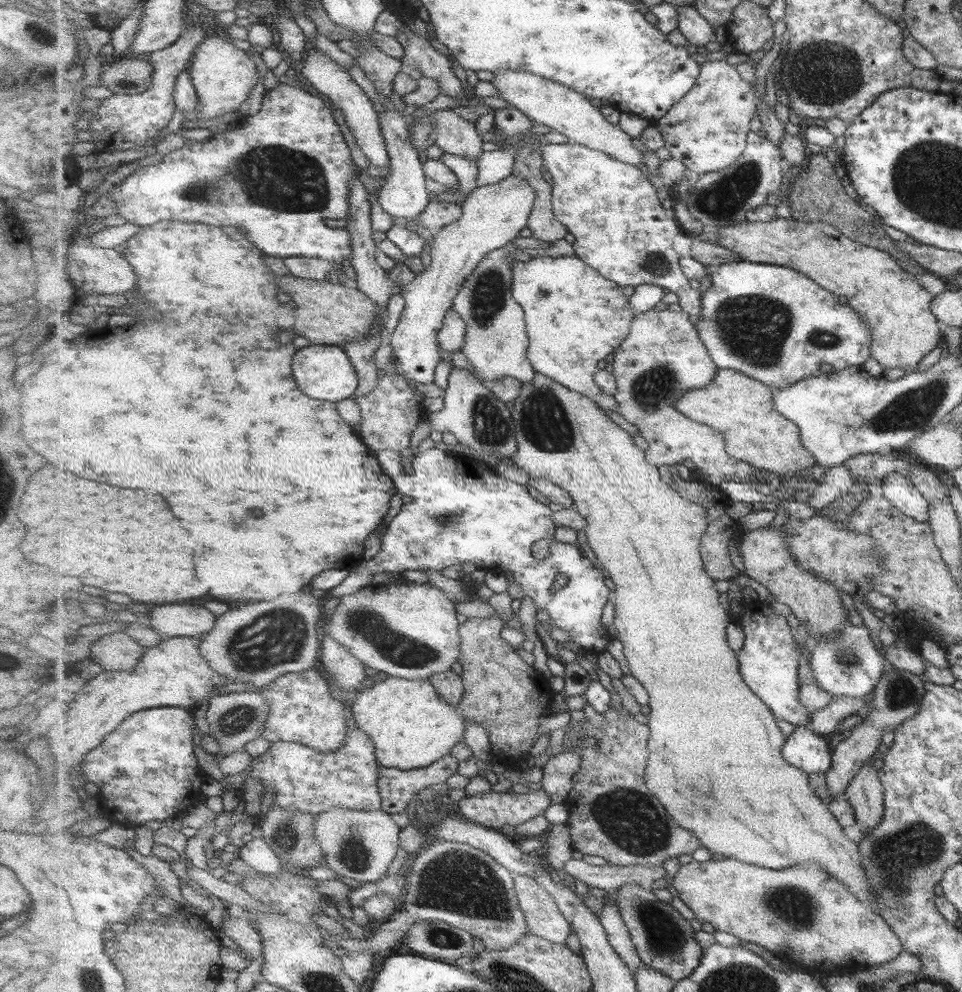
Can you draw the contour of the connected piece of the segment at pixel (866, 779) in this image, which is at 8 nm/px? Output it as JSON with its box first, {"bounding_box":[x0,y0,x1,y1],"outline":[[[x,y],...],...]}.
{"bounding_box":[845,760,885,834],"outline":[[[867,760],[845,792],[845,797],[856,810],[858,826],[863,834],[878,825],[882,818],[885,788],[881,780],[877,780],[877,775],[878,772],[875,772],[875,768]]]}

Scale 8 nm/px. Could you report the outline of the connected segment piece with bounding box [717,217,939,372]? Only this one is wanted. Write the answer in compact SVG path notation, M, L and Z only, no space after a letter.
M777 217L771 222L749 222L717 228L720 245L740 254L743 261L791 267L814 279L823 288L847 301L864 316L872 334L870 357L885 369L915 370L915 364L939 342L939 328L929 308L931 294L925 292L915 277L899 268L888 253L863 246L845 236L836 226L826 222L803 222L795 218Z

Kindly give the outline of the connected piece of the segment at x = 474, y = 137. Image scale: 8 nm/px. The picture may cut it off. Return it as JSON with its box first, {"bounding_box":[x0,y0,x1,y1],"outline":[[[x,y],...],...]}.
{"bounding_box":[432,109,483,162],"outline":[[[450,109],[437,110],[432,114],[435,124],[434,143],[443,152],[464,156],[471,162],[482,158],[483,140],[475,124],[455,115]]]}

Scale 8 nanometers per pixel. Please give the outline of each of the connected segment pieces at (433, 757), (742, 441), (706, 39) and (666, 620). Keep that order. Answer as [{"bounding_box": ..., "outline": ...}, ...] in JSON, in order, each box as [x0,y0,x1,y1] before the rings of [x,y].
[{"bounding_box":[350,676,469,770],"outline":[[[393,676],[357,692],[350,710],[358,728],[375,743],[375,753],[380,766],[399,770],[425,768],[451,755],[454,746],[464,740],[465,727],[469,722],[459,708],[442,700],[433,683],[409,682],[405,678],[393,678]]]},{"bounding_box":[676,369,817,483],"outline":[[[720,369],[709,386],[688,390],[676,405],[690,419],[718,430],[726,438],[731,456],[783,475],[789,483],[794,483],[801,470],[817,465],[815,455],[802,443],[799,426],[775,408],[773,389],[738,370]]]},{"bounding_box":[679,4,716,47],"outline":[[[693,4],[679,6],[679,31],[695,47],[705,47],[716,39],[713,26],[701,16]]]},{"bounding_box":[515,374,878,912],"outline":[[[538,374],[534,382],[525,384],[525,390],[517,398],[515,404],[515,424],[517,424],[518,449],[515,451],[515,465],[527,473],[530,480],[547,480],[561,486],[575,502],[576,512],[587,520],[584,528],[588,537],[588,544],[596,554],[596,558],[602,562],[604,571],[612,584],[616,614],[614,624],[618,631],[618,638],[623,644],[623,653],[631,674],[647,690],[649,694],[648,706],[651,708],[649,722],[651,738],[649,741],[649,757],[646,768],[646,783],[649,790],[663,803],[669,814],[682,826],[695,832],[700,838],[702,846],[712,854],[723,854],[729,859],[737,859],[741,862],[751,863],[757,866],[767,866],[773,870],[781,870],[787,866],[817,861],[821,863],[835,878],[855,893],[865,906],[878,912],[878,904],[874,902],[870,888],[866,884],[866,876],[863,872],[859,858],[858,843],[849,840],[843,832],[843,825],[835,818],[830,805],[818,797],[816,790],[811,786],[810,774],[793,766],[783,757],[783,745],[785,736],[781,728],[777,726],[779,719],[774,712],[763,702],[754,690],[745,682],[740,670],[738,653],[731,648],[728,633],[729,625],[733,622],[731,615],[721,604],[721,593],[716,587],[716,580],[706,571],[702,557],[702,542],[705,533],[709,530],[707,510],[698,503],[683,499],[669,484],[663,481],[660,468],[655,467],[645,458],[645,451],[633,444],[631,434],[620,428],[605,412],[599,409],[597,402],[593,402],[588,396],[569,390],[566,386],[551,380],[544,374]]]}]

